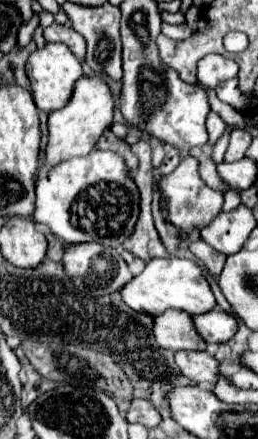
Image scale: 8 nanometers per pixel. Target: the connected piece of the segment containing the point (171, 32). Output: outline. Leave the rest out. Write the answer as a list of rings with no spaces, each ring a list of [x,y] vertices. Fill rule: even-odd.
[[[163,23],[163,35],[175,39],[175,41],[183,41],[187,37],[193,35],[193,31],[187,27],[187,25],[169,25],[169,23]]]

